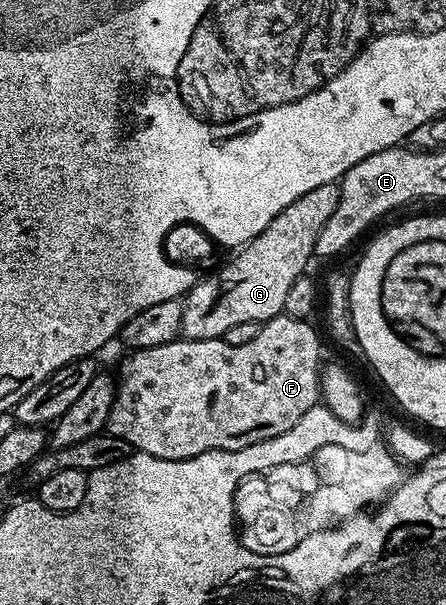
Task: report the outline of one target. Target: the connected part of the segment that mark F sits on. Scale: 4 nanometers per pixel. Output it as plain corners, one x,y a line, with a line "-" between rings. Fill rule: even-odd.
283,314
263,321
259,325
257,333
250,342
242,346
228,345
223,338
218,340
186,340
177,338
168,344
147,348
133,355
133,360
124,368
124,377
118,380
116,389
116,401
112,403
112,409
108,412
106,432
109,436
117,436
126,442
130,442
133,450
145,452
154,458
166,458
167,460
185,460
194,458
203,452
210,450
238,450
242,446
254,446
254,442
262,442
266,438
274,438
278,434
286,434
306,410
317,407
320,400
320,336
311,328
308,320
299,320
293,316

